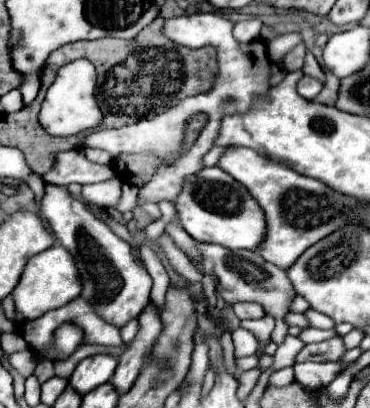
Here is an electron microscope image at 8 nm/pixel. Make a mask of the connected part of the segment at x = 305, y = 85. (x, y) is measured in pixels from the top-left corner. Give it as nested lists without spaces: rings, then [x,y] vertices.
[[[303,75],[303,77],[299,79],[299,83],[297,83],[297,91],[299,91],[299,95],[303,95],[305,99],[313,99],[313,97],[321,91],[321,87],[323,87],[323,83],[321,83],[319,79],[311,77],[311,75]]]

